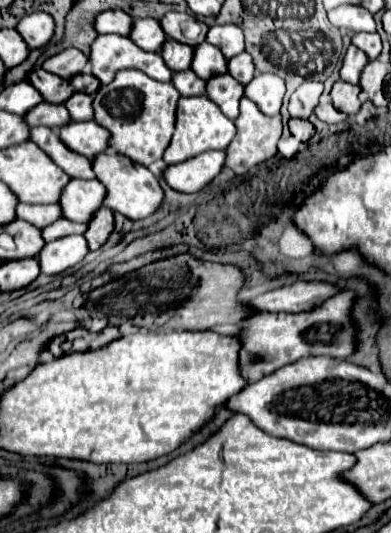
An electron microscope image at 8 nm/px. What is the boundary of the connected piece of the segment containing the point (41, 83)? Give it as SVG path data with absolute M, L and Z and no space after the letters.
M36 68L36 72L28 76L28 82L44 96L46 102L52 102L52 104L58 104L58 102L64 104L76 92L68 80L56 74L50 74L42 68Z

